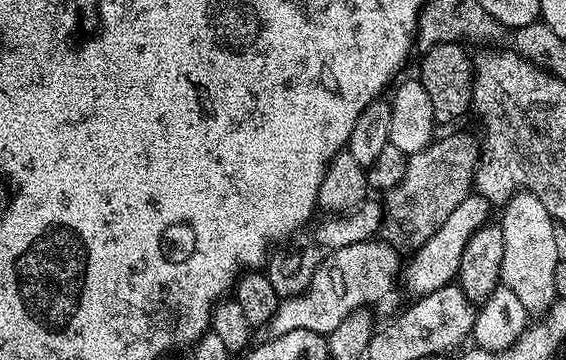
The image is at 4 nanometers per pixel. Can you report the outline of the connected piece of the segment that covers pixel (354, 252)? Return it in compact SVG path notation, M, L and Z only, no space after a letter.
M382 239L352 243L351 246L327 252L311 283L302 294L283 300L268 326L271 338L290 331L312 331L327 335L340 326L356 308L378 301L400 277L399 250Z

